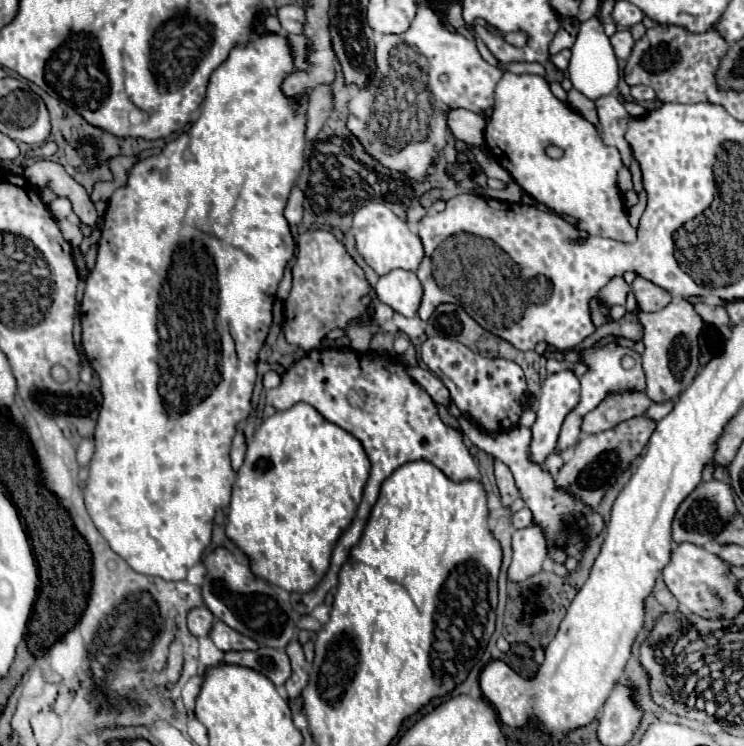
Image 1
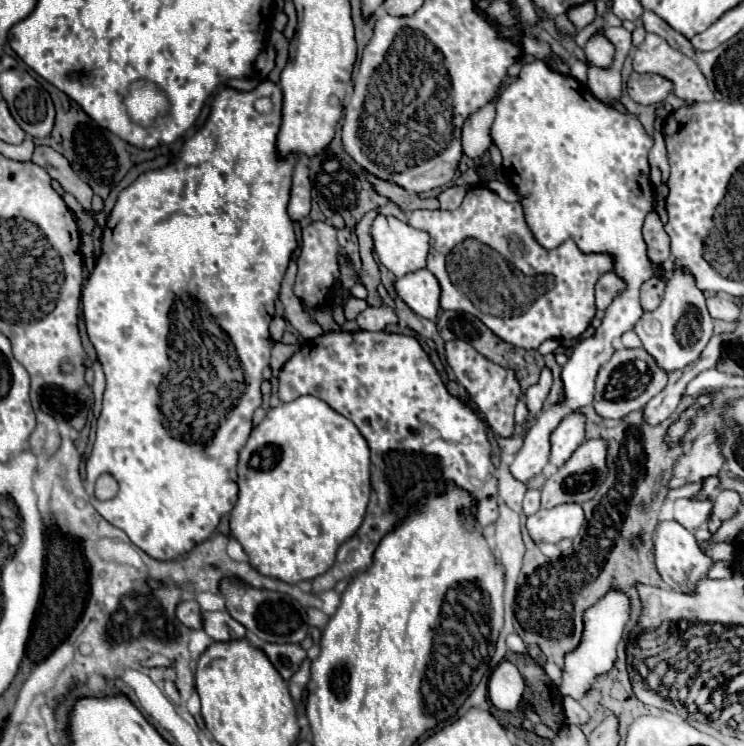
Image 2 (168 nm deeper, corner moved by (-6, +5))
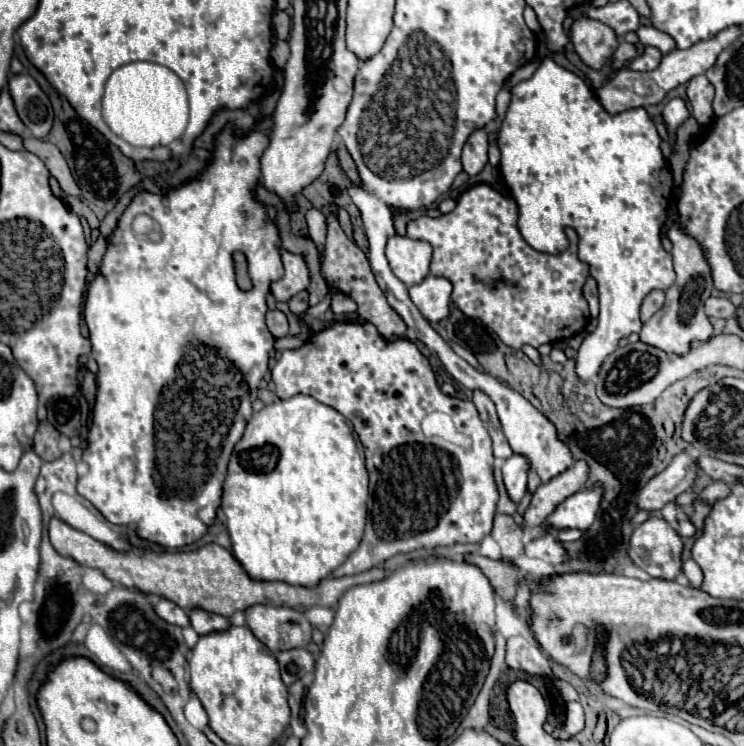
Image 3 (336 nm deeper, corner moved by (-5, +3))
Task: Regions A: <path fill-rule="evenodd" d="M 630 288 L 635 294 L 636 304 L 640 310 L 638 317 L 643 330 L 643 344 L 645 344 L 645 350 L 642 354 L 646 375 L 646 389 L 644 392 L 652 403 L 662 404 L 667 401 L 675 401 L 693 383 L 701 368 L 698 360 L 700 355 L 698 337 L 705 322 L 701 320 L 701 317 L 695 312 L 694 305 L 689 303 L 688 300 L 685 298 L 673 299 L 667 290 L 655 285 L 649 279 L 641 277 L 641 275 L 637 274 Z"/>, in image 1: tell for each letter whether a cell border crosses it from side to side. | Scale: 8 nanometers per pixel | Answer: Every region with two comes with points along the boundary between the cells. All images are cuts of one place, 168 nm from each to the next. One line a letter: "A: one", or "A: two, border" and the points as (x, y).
A: two, border (673, 299), (658, 310), (640, 312)

